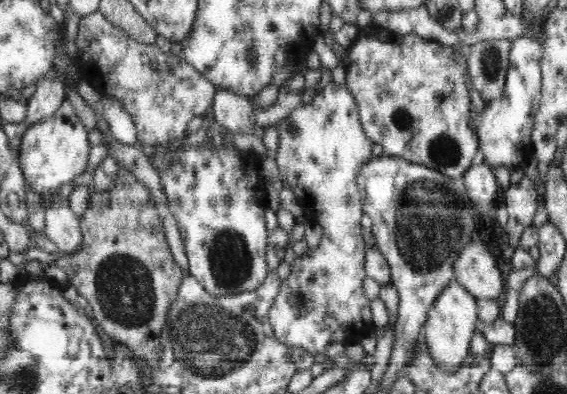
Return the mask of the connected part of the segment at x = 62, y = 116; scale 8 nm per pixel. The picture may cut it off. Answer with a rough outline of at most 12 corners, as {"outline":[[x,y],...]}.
{"outline":[[69,99],[22,136],[18,164],[37,192],[86,172],[87,128]]}

